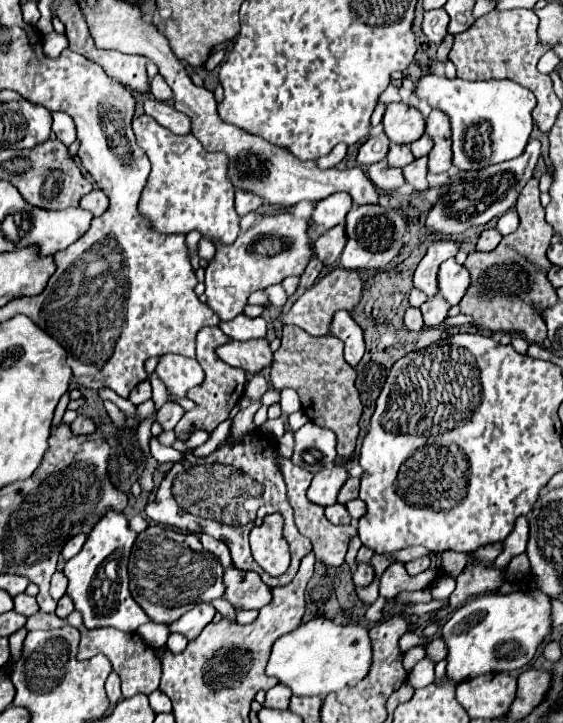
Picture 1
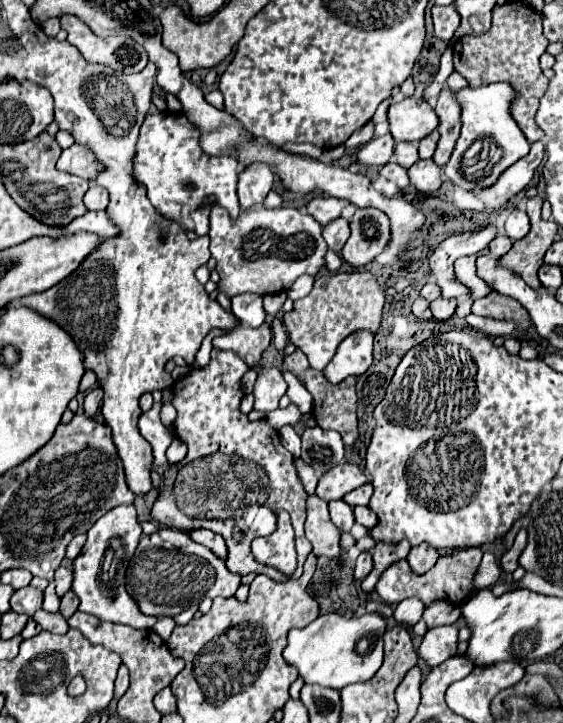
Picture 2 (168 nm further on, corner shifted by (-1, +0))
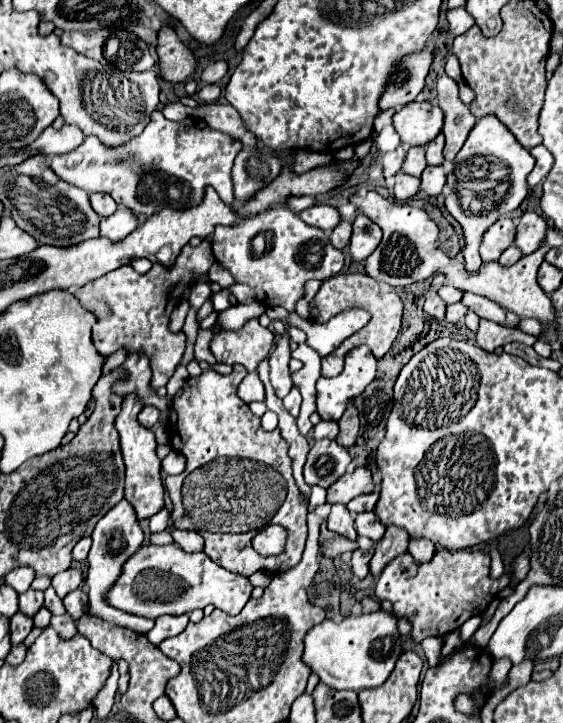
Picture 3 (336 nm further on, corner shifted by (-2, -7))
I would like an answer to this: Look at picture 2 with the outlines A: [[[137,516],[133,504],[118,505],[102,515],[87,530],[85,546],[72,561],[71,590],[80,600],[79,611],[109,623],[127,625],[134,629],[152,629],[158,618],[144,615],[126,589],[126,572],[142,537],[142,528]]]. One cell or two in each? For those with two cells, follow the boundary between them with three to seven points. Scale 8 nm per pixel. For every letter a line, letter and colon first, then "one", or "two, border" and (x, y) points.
A: one

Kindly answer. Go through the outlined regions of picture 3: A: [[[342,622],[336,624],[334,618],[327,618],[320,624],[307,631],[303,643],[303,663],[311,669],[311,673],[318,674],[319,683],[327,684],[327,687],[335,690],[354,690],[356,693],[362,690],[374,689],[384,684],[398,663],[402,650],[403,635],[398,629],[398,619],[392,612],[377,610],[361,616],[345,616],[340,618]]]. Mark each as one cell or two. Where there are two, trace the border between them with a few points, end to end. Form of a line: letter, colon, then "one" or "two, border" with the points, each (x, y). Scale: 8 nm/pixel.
A: one

